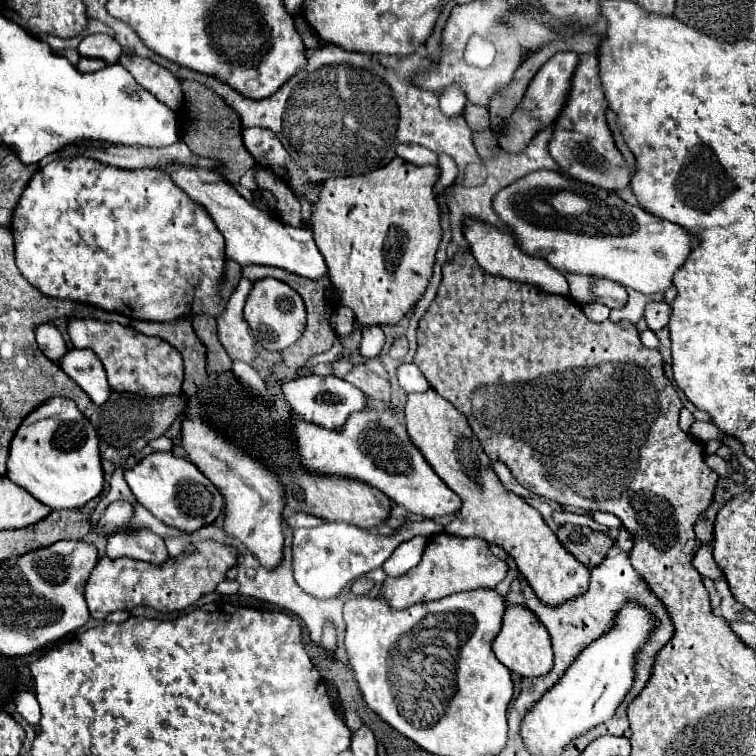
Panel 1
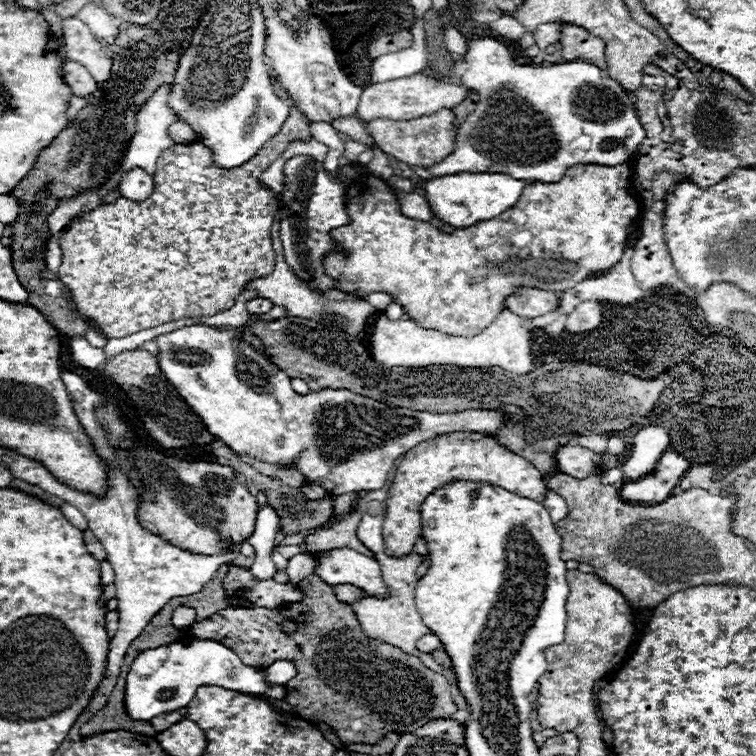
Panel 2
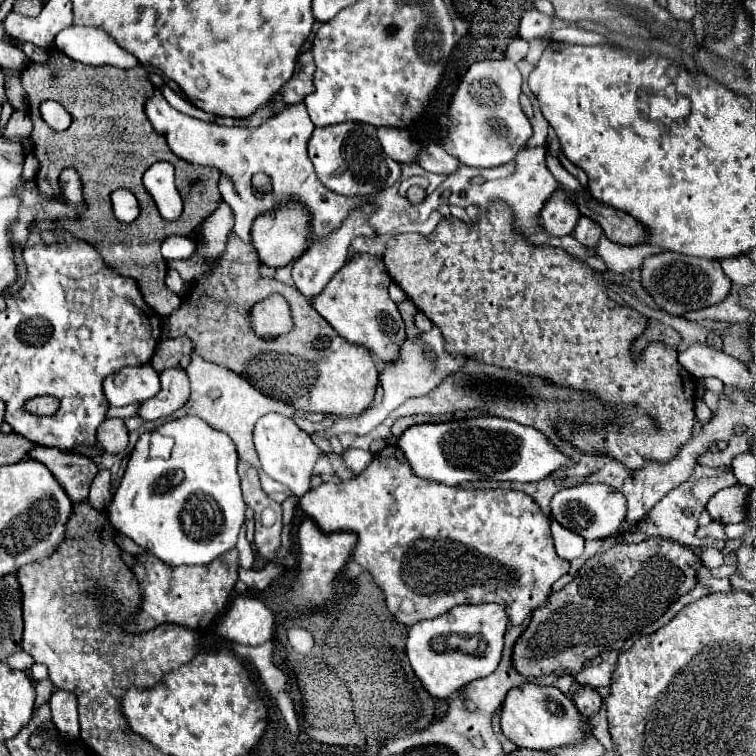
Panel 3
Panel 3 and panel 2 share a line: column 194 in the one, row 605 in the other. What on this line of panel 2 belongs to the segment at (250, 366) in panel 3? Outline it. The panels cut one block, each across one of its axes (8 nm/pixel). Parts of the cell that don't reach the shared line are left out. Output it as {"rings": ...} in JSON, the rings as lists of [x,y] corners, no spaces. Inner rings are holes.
{"rings":[[[308,574],[308,576],[306,576],[304,580],[300,580],[296,586],[298,586],[298,588],[302,590],[302,594],[304,594],[300,602],[288,602],[288,604],[278,606],[278,608],[274,608],[274,610],[268,610],[268,608],[240,608],[240,606],[230,606],[230,608],[218,610],[216,614],[212,614],[210,618],[206,618],[206,620],[202,620],[202,622],[194,622],[194,624],[190,626],[190,634],[192,634],[194,638],[214,638],[214,640],[238,638],[238,646],[230,646],[230,648],[232,648],[234,652],[238,652],[238,656],[242,658],[242,662],[246,662],[246,666],[268,668],[268,666],[270,666],[272,662],[276,662],[276,660],[290,660],[290,662],[294,662],[298,674],[296,674],[290,682],[286,682],[286,702],[288,702],[290,706],[294,706],[294,710],[296,710],[302,718],[308,718],[308,720],[322,720],[322,722],[326,722],[328,726],[332,726],[332,728],[340,734],[340,740],[346,742],[346,744],[352,744],[352,742],[378,742],[378,738],[382,738],[382,736],[388,734],[388,732],[398,732],[398,734],[412,732],[412,730],[416,730],[416,728],[428,724],[430,720],[450,718],[450,716],[458,710],[458,706],[454,704],[454,700],[452,700],[452,696],[450,696],[450,684],[448,684],[448,680],[446,680],[442,674],[432,672],[432,670],[430,670],[428,666],[424,666],[424,664],[420,662],[420,658],[414,656],[414,654],[406,654],[406,652],[402,652],[400,648],[396,648],[396,646],[392,646],[392,644],[386,644],[386,642],[382,642],[382,640],[372,640],[372,638],[368,638],[368,636],[364,634],[364,630],[362,630],[362,626],[360,626],[356,614],[354,614],[354,608],[352,608],[350,604],[338,602],[338,598],[336,598],[336,594],[334,594],[334,588],[332,588],[330,584],[322,582],[316,574]],[[286,618],[292,620],[292,622],[296,622],[294,634],[286,634],[286,632],[284,632],[282,620],[286,620]]]}

